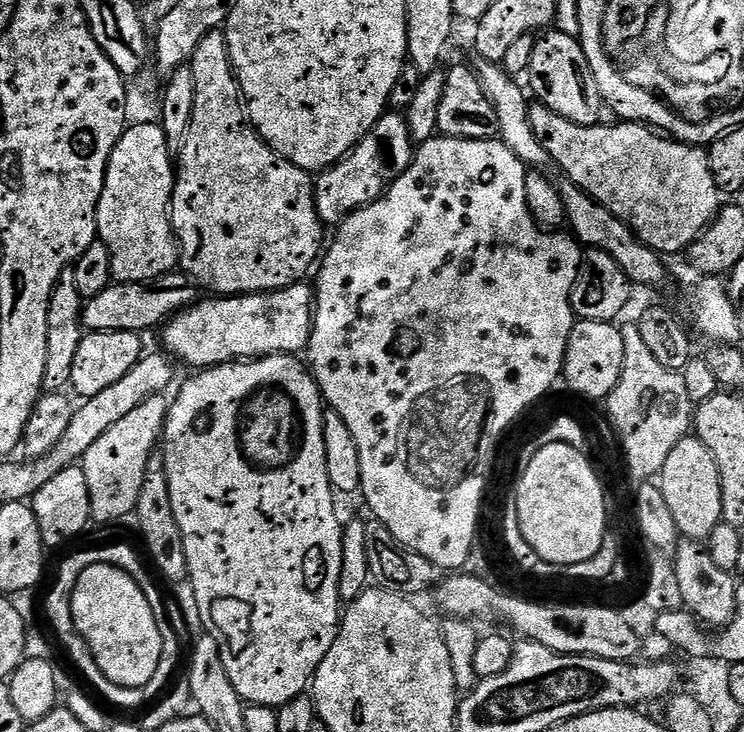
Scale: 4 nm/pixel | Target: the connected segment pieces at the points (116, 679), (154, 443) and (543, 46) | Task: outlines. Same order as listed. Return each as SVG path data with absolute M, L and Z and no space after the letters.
M95 564L82 570L72 592L72 621L98 662L98 670L102 670L102 674L106 674L110 682L123 688L147 689L162 658L162 634L158 634L158 622L154 622L154 610L150 610L150 602L143 588L123 567L115 564Z
M163 395L152 396L142 402L140 411L126 414L122 422L110 426L90 450L86 450L82 467L86 482L90 485L90 506L93 521L98 525L108 524L111 520L131 517L136 511L138 494L146 474L146 466L158 448L164 430L164 419L168 416L169 401Z
M555 30L541 35L534 46L526 79L530 92L532 87L531 95L539 103L554 110L554 114L587 128L600 123L599 115L605 102L598 90L598 82L594 82L594 70L590 70L590 62L577 37Z

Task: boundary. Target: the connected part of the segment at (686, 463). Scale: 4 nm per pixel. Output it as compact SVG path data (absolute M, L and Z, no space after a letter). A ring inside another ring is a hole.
M695 434L684 436L678 446L670 450L670 458L666 458L666 466L662 466L658 483L663 496L670 502L670 514L674 522L678 522L680 533L690 540L707 541L709 532L714 530L722 514L722 482L718 476L718 462L714 462L714 454L706 450L704 443Z

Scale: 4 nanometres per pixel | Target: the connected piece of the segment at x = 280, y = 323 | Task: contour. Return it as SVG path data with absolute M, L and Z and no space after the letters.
M311 283L291 284L273 292L249 292L243 296L220 296L197 299L196 303L177 312L163 325L164 348L173 361L181 360L192 370L213 368L219 364L231 364L237 360L259 360L262 356L290 356L305 351L312 337L314 319L314 288Z

